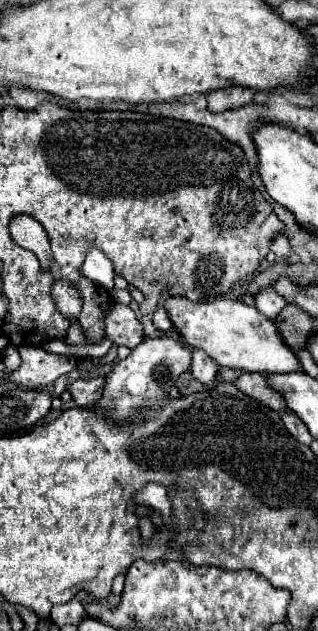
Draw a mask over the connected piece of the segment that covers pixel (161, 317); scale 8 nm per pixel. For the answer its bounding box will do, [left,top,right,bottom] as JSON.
[153,307,173,331]

